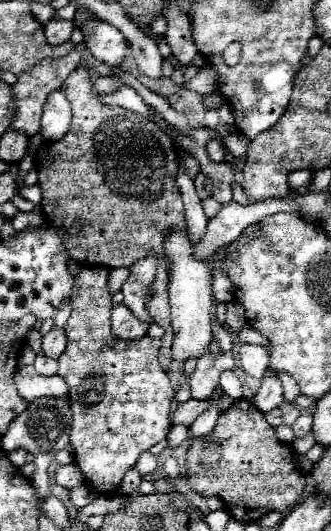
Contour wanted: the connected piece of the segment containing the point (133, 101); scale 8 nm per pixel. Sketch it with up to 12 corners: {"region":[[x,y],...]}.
{"region":[[120,88],[104,94],[104,104],[130,108],[152,120],[148,106],[136,90]]}

